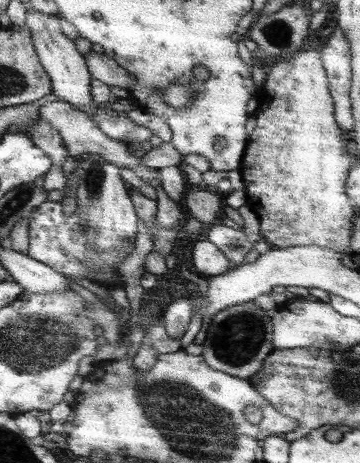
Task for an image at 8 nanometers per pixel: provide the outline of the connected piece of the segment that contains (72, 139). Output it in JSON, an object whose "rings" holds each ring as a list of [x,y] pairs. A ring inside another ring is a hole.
{"rings":[[[53,101],[46,102],[40,108],[39,116],[42,117],[42,121],[46,121],[46,123],[54,127],[54,130],[58,131],[58,134],[60,134],[64,146],[68,151],[71,163],[79,154],[90,152],[90,154],[98,154],[98,156],[102,156],[104,160],[107,160],[113,165],[117,165],[119,169],[132,170],[132,172],[135,172],[142,180],[150,183],[154,188],[156,188],[159,184],[159,181],[156,180],[156,178],[158,178],[158,169],[144,166],[140,162],[141,158],[135,157],[132,153],[130,153],[127,143],[120,142],[106,136],[106,134],[104,134],[99,127],[96,126],[96,123],[87,113],[72,107],[70,104]]]}

